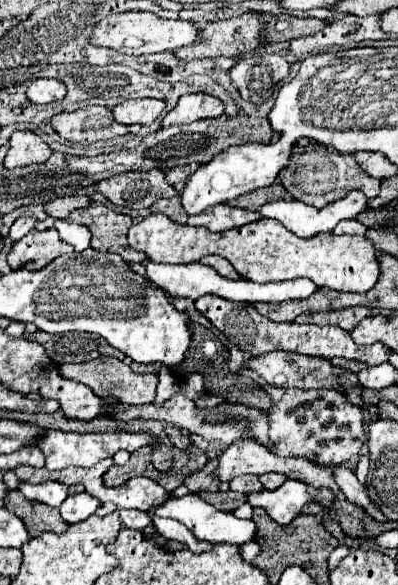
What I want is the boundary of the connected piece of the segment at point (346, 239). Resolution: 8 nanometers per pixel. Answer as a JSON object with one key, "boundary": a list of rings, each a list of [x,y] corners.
{"boundary":[[[150,214],[128,230],[128,244],[134,250],[146,252],[154,262],[170,264],[190,264],[198,262],[202,256],[218,254],[226,258],[242,278],[254,282],[278,282],[304,276],[316,286],[340,292],[366,292],[380,276],[380,262],[376,260],[374,244],[366,236],[336,236],[332,232],[320,232],[312,238],[300,238],[272,218],[260,218],[236,230],[212,234],[206,228],[178,224],[164,214]]]}

